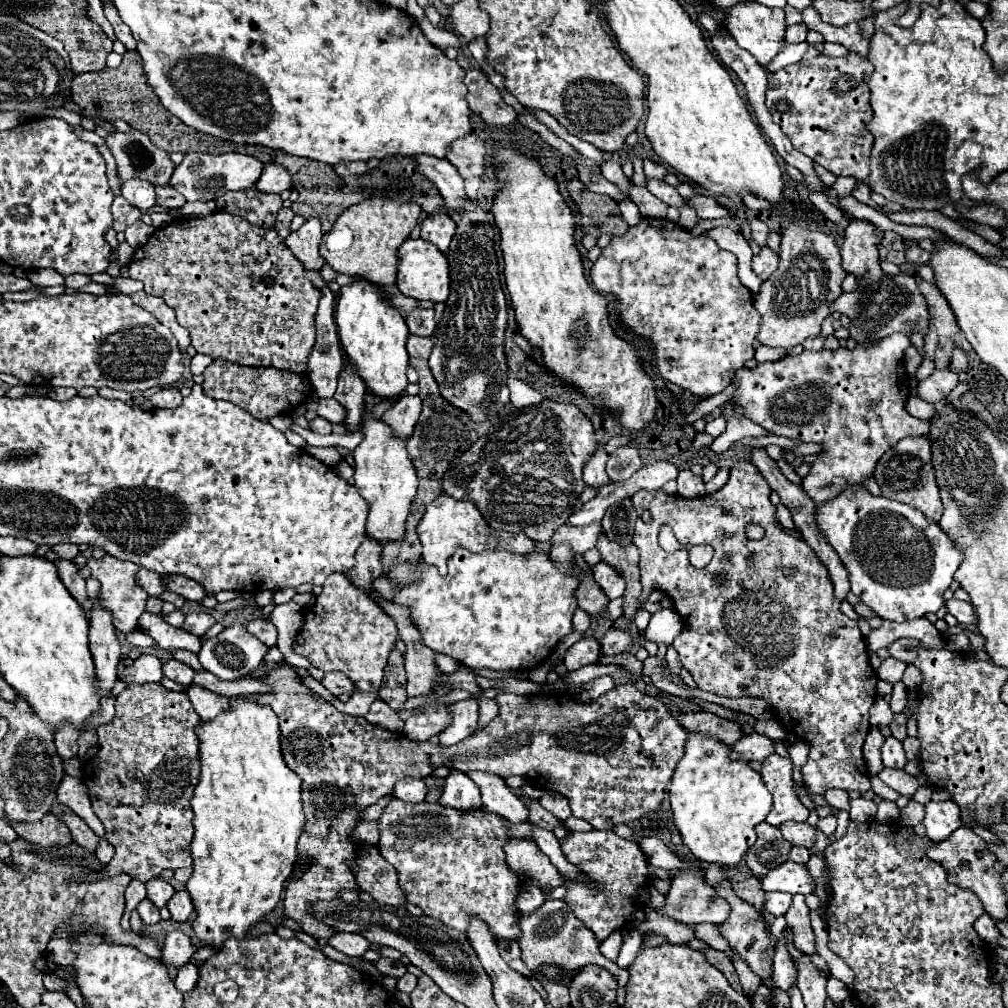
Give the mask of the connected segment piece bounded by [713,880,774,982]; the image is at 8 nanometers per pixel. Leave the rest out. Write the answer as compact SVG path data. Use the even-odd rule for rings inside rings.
M728 880L720 882L713 886L716 888L718 895L728 900L732 912L730 912L730 918L726 922L722 922L718 926L722 938L728 942L730 950L736 952L748 966L750 970L764 982L766 978L770 978L774 974L774 936L772 936L772 916L770 914L764 914L760 910L754 910L754 906L750 906L748 902L742 902L742 898L738 898L730 886Z

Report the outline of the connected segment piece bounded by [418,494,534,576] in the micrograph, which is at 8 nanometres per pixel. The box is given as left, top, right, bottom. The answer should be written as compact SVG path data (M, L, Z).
M440 494L434 502L430 502L422 514L422 520L418 522L418 536L422 542L422 558L424 562L430 562L438 566L438 572L446 574L446 560L448 556L458 548L464 546L472 552L498 548L498 550L512 550L518 554L528 554L534 550L534 542L526 538L526 534L512 534L512 532L496 532L486 526L486 520L482 518L478 506L470 500L456 500L448 494Z

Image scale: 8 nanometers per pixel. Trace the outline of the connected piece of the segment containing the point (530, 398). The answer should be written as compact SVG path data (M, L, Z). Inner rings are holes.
M510 376L510 378L508 378L508 388L510 388L510 402L512 402L516 408L540 404L540 402L544 400L538 390L534 390L532 386L528 386L528 384L522 382L520 378Z

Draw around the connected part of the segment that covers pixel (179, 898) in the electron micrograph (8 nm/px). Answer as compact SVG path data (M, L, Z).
M178 890L178 892L168 900L168 904L166 904L166 906L168 906L168 910L170 910L172 918L174 918L174 920L178 920L178 922L188 920L188 918L192 916L192 912L194 912L192 898L190 898L188 890Z

